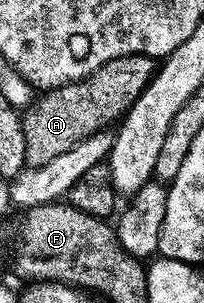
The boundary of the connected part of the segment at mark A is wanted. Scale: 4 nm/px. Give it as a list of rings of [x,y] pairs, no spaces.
[[[129,54],[100,64],[88,77],[39,93],[21,115],[26,166],[37,167],[68,152],[98,130],[107,129],[126,114],[141,96],[156,71],[155,59]]]

